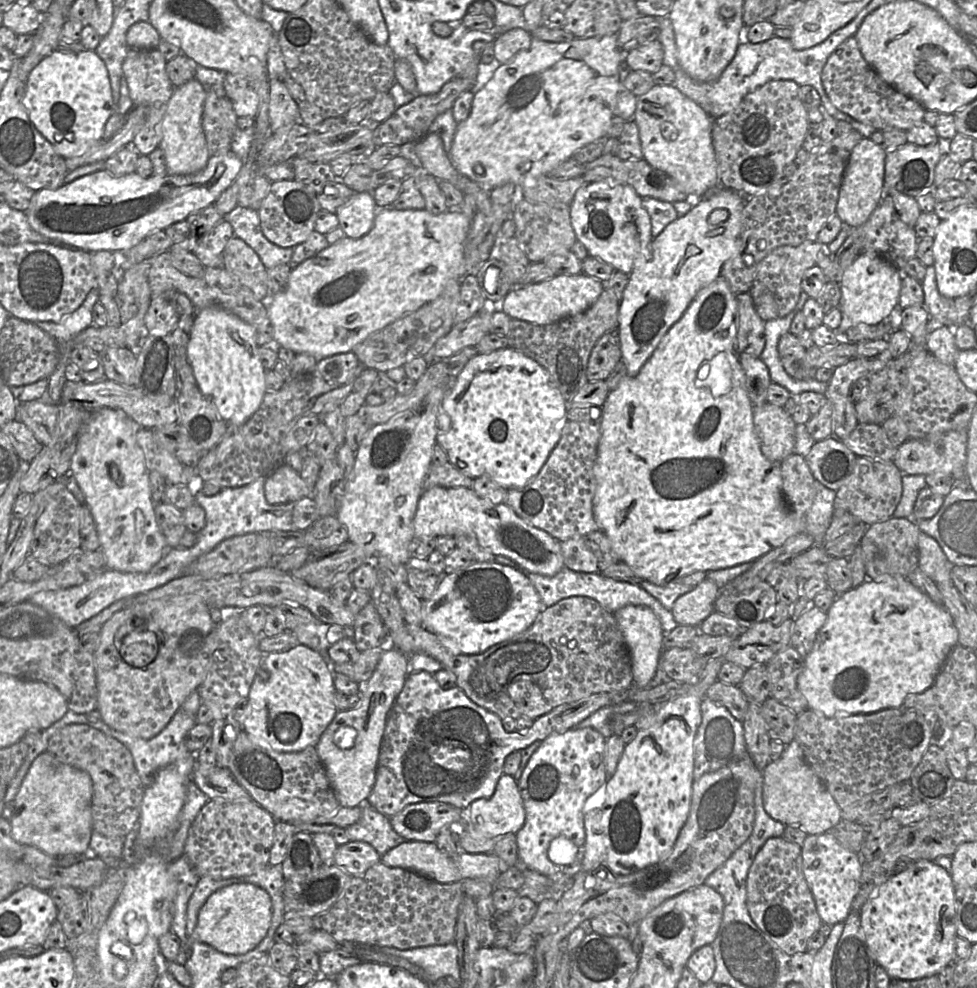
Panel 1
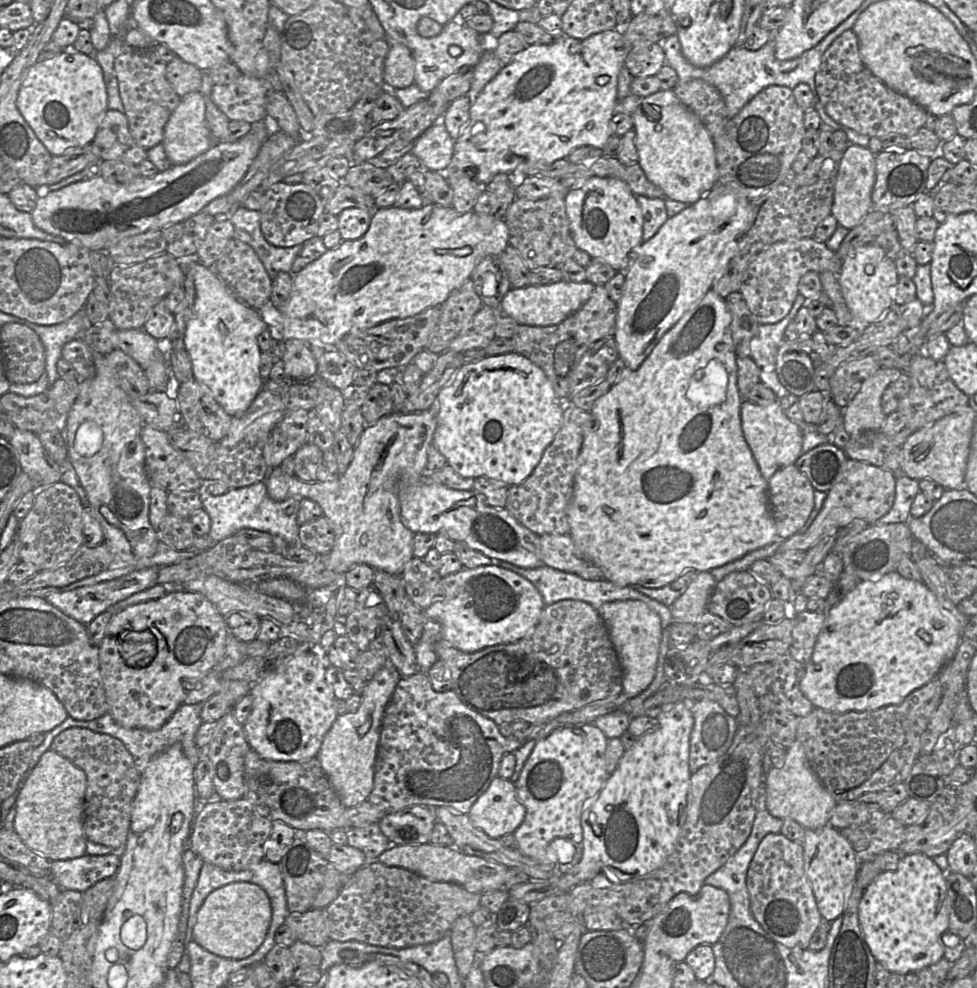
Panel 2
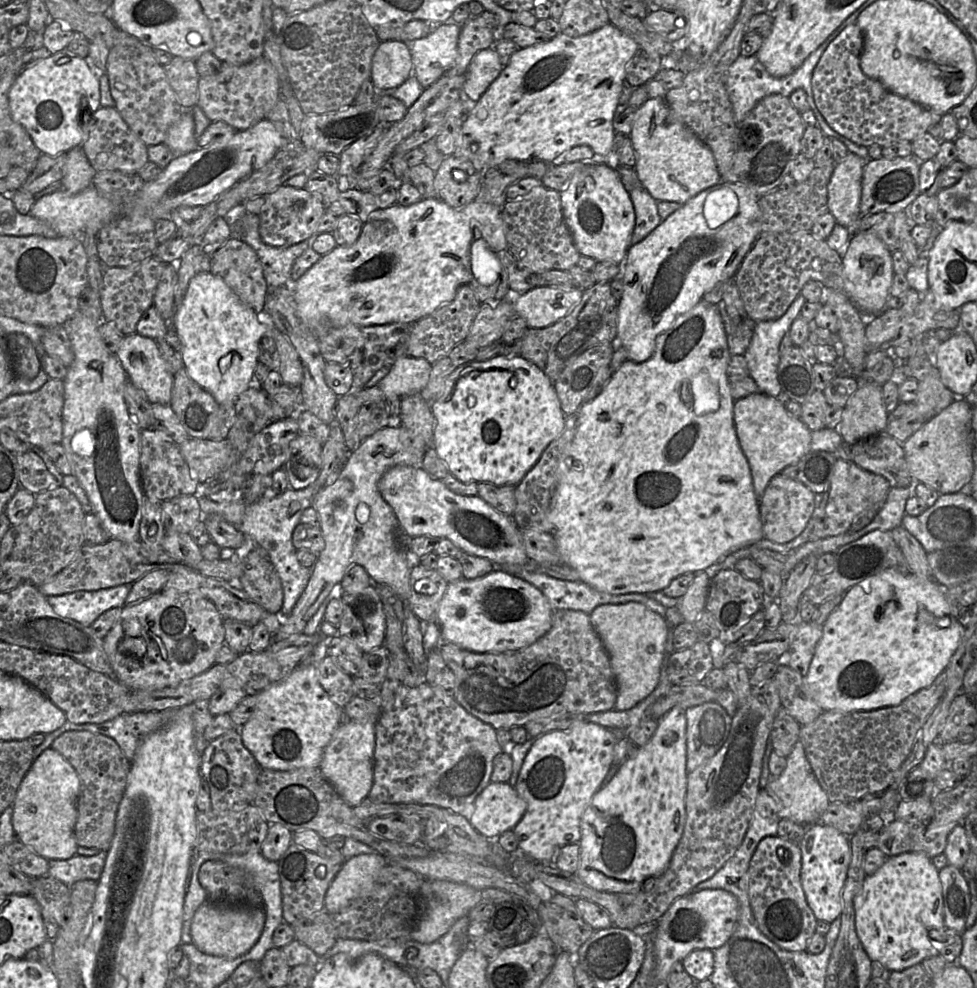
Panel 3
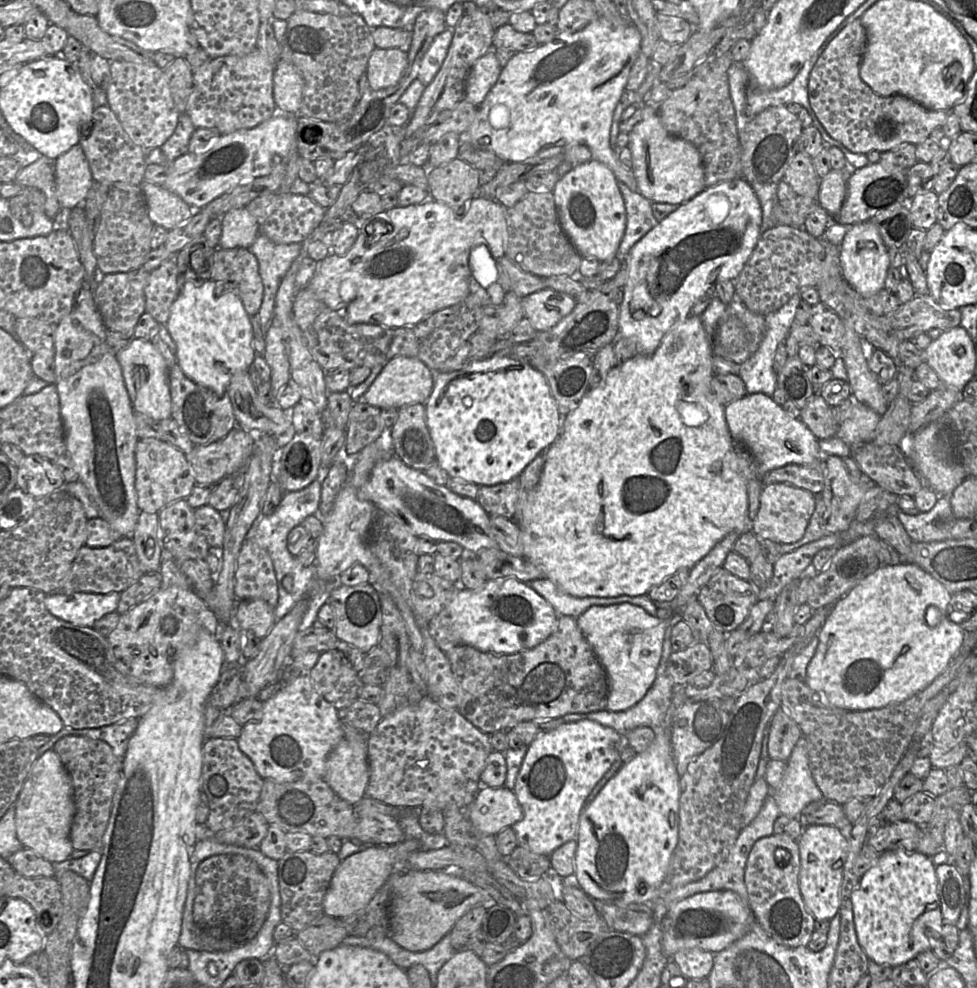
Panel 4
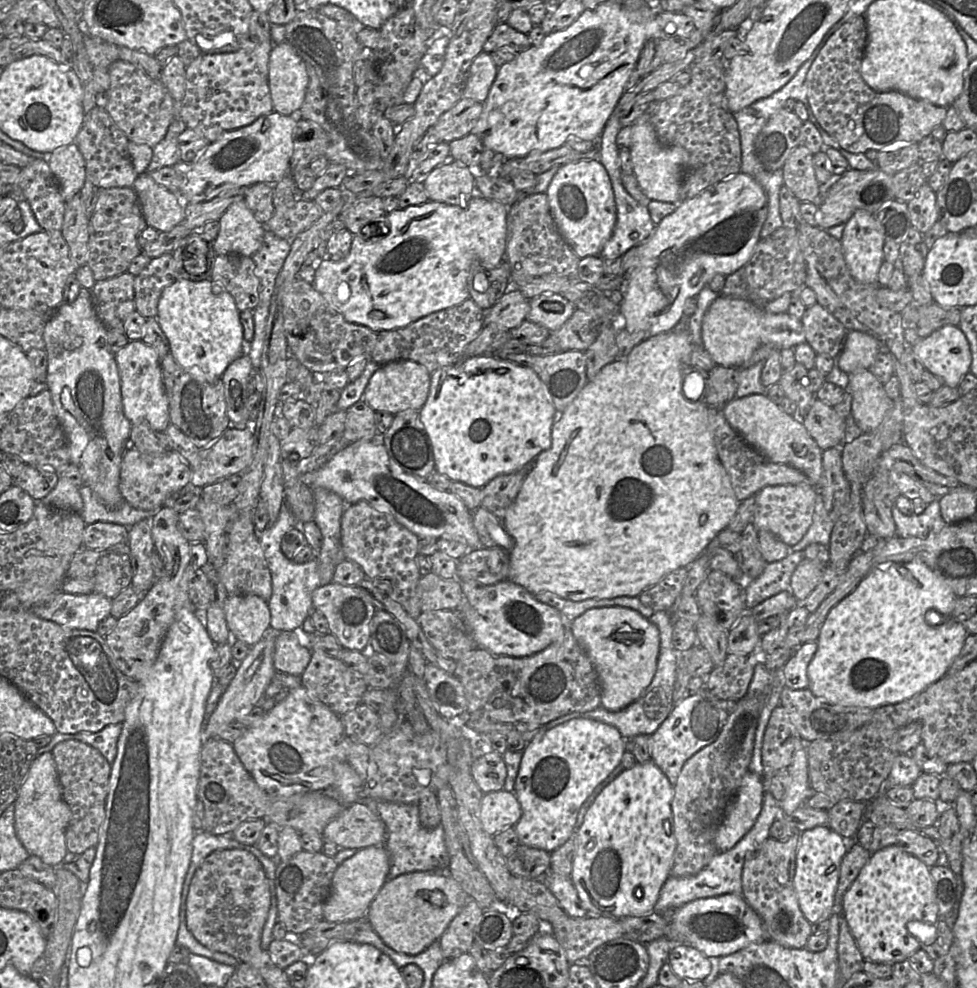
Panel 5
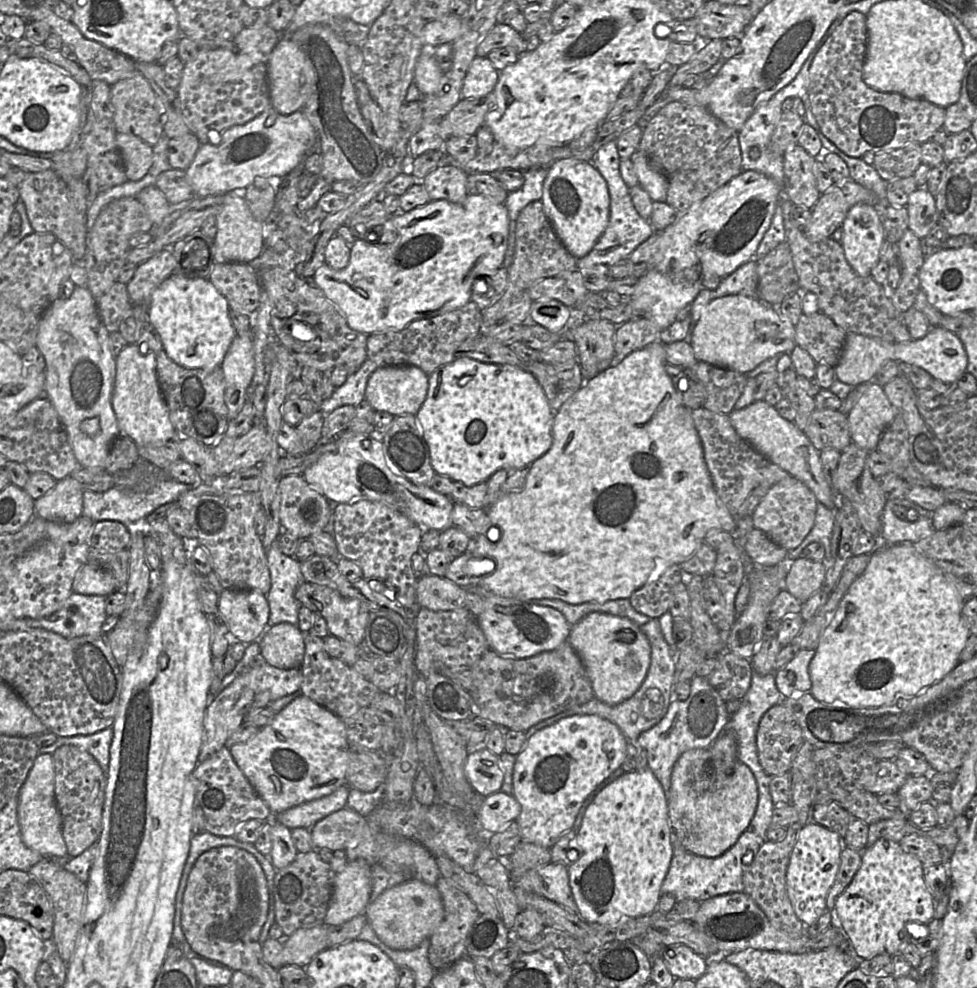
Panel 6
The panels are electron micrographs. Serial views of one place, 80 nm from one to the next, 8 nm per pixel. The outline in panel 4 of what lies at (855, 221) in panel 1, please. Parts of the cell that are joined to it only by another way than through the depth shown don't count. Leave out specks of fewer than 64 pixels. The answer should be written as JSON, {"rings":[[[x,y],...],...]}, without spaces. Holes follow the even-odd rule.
{"rings":[[[850,165],[843,169],[831,169],[829,173],[820,180],[817,200],[819,205],[827,211],[830,217],[836,217],[842,207],[846,196],[847,181],[856,168]]]}

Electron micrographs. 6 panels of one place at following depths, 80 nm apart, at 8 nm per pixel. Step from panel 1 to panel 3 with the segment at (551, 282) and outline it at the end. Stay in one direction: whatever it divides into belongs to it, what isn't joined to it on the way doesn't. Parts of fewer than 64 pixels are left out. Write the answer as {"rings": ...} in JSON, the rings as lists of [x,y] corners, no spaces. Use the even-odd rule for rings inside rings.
{"rings":[[[541,286],[522,294],[511,294],[511,298],[516,315],[522,317],[529,328],[545,328],[568,315],[581,301],[583,291]]]}

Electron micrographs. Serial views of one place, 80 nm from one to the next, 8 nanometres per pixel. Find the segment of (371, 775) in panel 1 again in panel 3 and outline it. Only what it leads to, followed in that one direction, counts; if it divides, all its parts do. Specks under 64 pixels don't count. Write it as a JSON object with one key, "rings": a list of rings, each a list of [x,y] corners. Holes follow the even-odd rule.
{"rings":[[[378,719],[342,722],[326,746],[320,767],[325,778],[352,807],[368,797],[374,778],[375,726]]]}

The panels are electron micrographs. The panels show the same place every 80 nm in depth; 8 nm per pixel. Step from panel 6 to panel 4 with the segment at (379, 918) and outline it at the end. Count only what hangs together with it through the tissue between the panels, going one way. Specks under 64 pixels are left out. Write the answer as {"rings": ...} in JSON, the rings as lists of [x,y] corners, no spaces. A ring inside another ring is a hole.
{"rings":[[[406,870],[393,872],[387,879],[391,899],[389,903],[389,936],[401,947],[420,952],[432,948],[454,924],[476,905],[488,907],[496,903],[483,889],[467,879],[441,870]]]}

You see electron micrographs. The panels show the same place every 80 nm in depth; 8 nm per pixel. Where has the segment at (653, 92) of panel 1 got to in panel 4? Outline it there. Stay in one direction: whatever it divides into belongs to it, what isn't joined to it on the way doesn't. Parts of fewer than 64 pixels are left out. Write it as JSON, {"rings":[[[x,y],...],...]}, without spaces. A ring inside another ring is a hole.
{"rings":[[[648,103],[641,120],[629,133],[629,148],[632,154],[632,171],[637,181],[638,192],[646,199],[653,202],[681,205],[706,189],[704,169],[701,155],[697,148],[690,142],[671,135],[663,126],[657,105]]]}

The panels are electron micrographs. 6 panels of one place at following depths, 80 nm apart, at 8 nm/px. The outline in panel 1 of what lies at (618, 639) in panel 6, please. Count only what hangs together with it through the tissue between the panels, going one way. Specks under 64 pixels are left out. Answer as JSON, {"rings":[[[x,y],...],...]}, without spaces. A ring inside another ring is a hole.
{"rings":[[[643,605],[624,606],[614,613],[614,617],[629,651],[633,685],[643,688],[656,674],[658,662],[664,650],[664,631],[661,622],[652,609]]]}

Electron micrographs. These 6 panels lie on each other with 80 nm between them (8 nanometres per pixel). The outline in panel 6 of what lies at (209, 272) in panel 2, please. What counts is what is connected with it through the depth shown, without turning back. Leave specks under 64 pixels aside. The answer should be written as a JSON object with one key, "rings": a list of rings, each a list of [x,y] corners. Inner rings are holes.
{"rings":[[[173,273],[152,293],[148,321],[160,335],[163,351],[187,369],[214,370],[223,359],[237,332],[229,317],[227,299],[208,278]]]}

